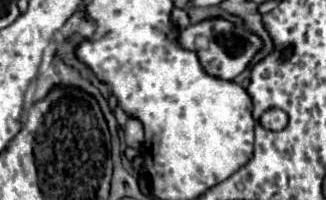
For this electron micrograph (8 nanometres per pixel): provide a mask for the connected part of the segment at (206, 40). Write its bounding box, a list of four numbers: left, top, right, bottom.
[178,17,264,81]

